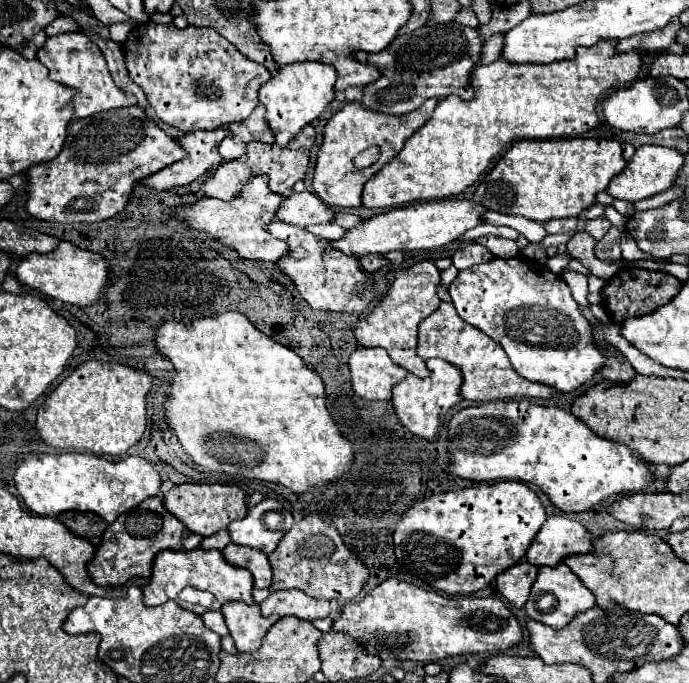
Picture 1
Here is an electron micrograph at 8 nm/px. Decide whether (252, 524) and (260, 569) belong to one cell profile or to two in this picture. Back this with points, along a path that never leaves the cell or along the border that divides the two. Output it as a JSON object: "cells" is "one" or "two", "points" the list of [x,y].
{"cells":"two","points":[[232,543],[239,544],[240,546],[249,546],[253,549],[261,550],[261,553],[267,555]]}

